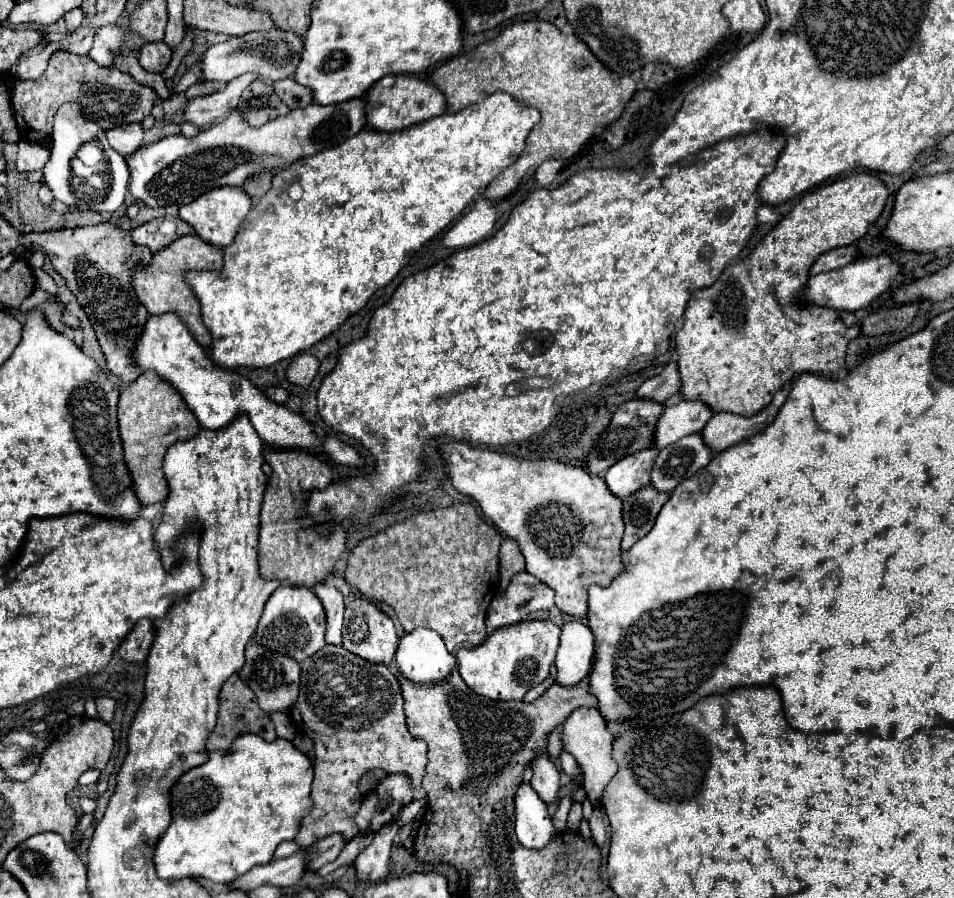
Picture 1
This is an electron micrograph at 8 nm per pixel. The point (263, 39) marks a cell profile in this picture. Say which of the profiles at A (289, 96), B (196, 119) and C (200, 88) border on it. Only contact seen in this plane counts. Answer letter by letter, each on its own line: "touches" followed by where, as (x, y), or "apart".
A: touches (282, 78)
B: touches (242, 74)
C: touches (213, 81)

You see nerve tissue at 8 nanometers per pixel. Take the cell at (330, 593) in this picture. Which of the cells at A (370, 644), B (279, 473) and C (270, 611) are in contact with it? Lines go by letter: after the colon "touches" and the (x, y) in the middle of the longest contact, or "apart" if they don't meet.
A: touches (343, 622)
B: touches (319, 584)
C: touches (324, 614)

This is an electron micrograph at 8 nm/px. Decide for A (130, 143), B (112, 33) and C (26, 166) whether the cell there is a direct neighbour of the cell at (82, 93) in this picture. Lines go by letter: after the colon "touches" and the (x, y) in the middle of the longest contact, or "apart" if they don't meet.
A: touches (123, 123)
B: touches (98, 63)
C: touches (30, 141)

